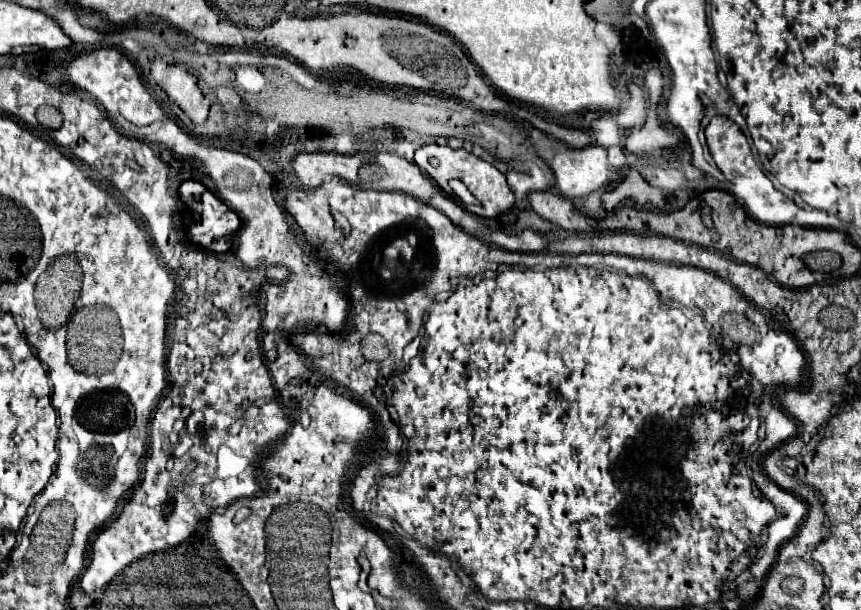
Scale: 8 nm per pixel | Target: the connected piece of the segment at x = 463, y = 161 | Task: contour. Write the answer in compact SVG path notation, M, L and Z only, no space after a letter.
M422 145L416 155L414 155L414 163L424 171L428 173L446 193L448 193L448 181L458 177L466 187L468 191L482 203L480 207L476 207L476 211L470 211L478 217L496 217L498 213L504 213L508 211L512 205L514 205L514 195L506 183L506 175L500 173L494 165L486 163L484 159L478 159L474 153L470 151L464 151L464 149L452 149L448 145Z

